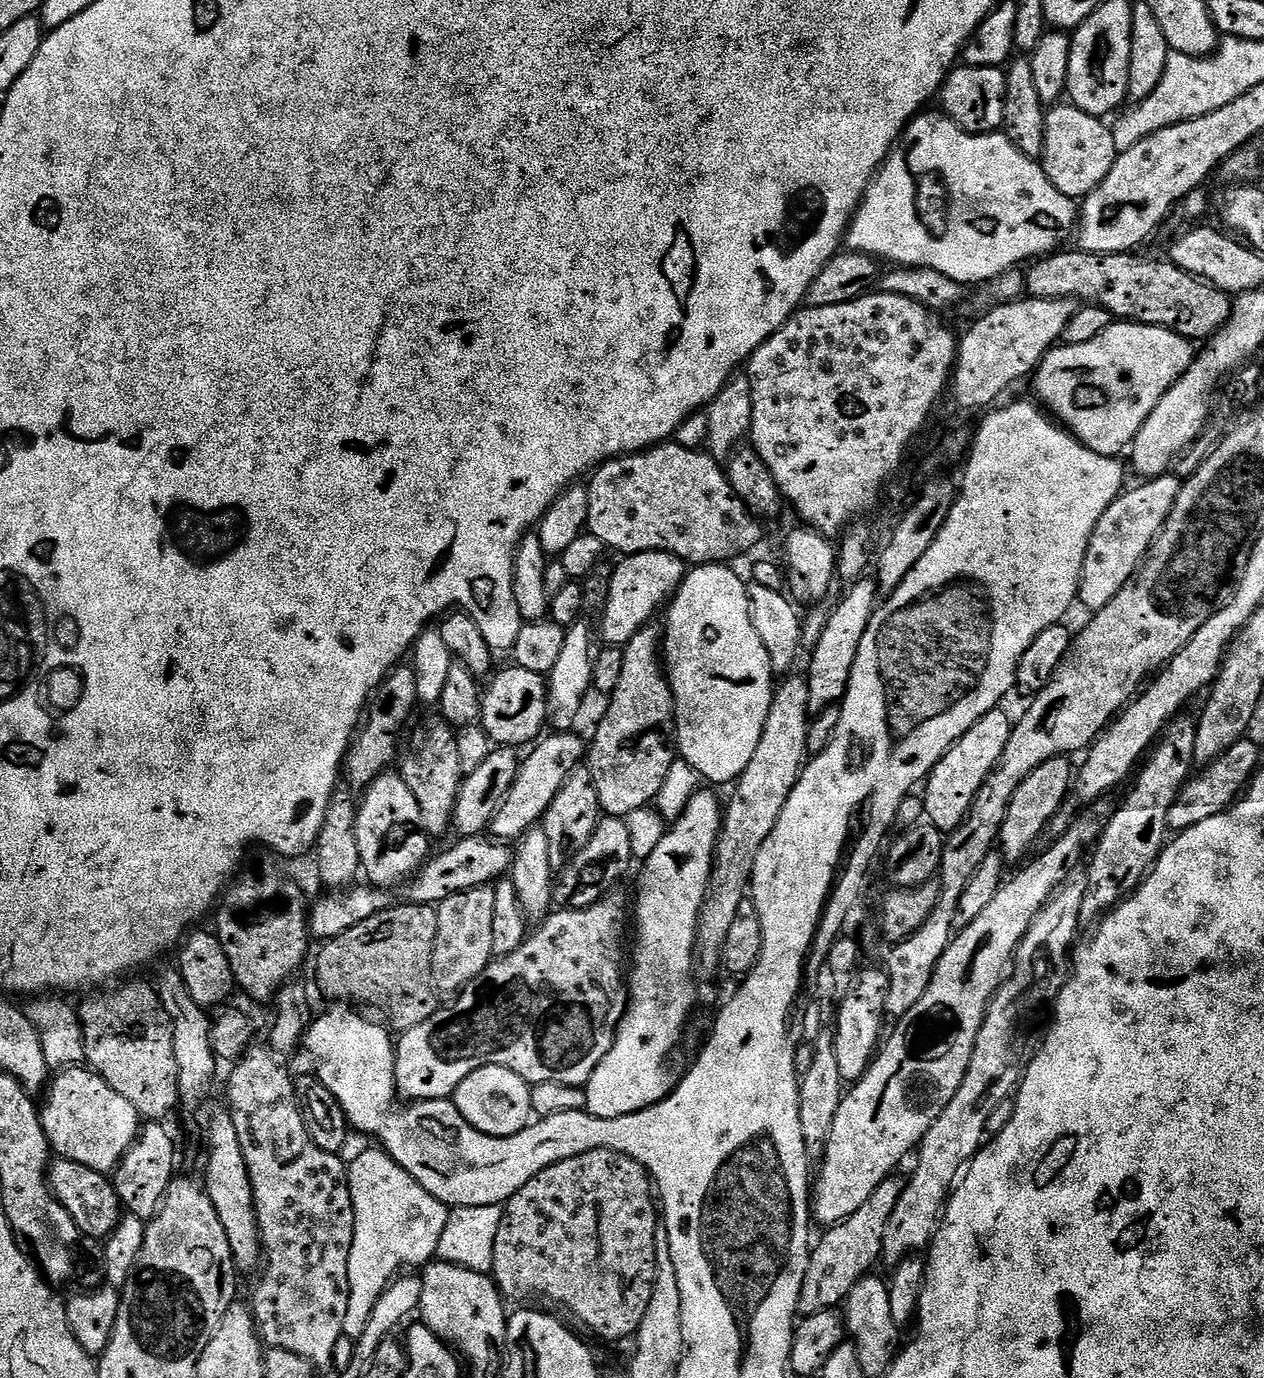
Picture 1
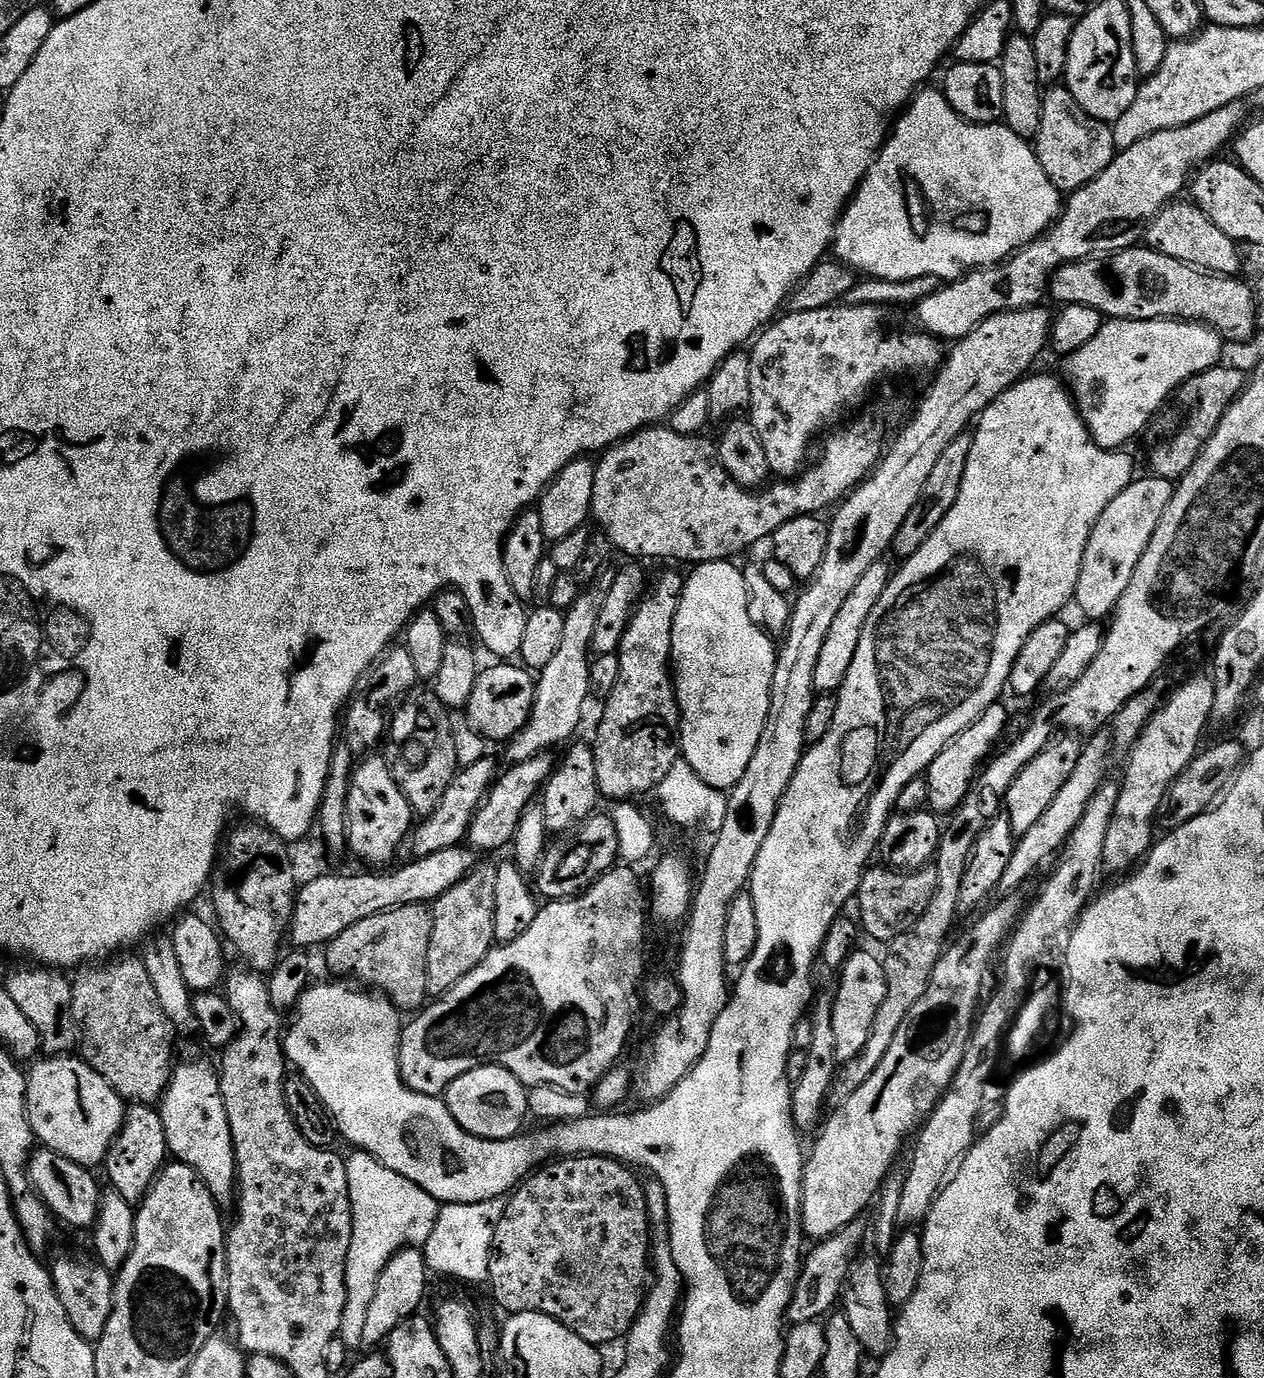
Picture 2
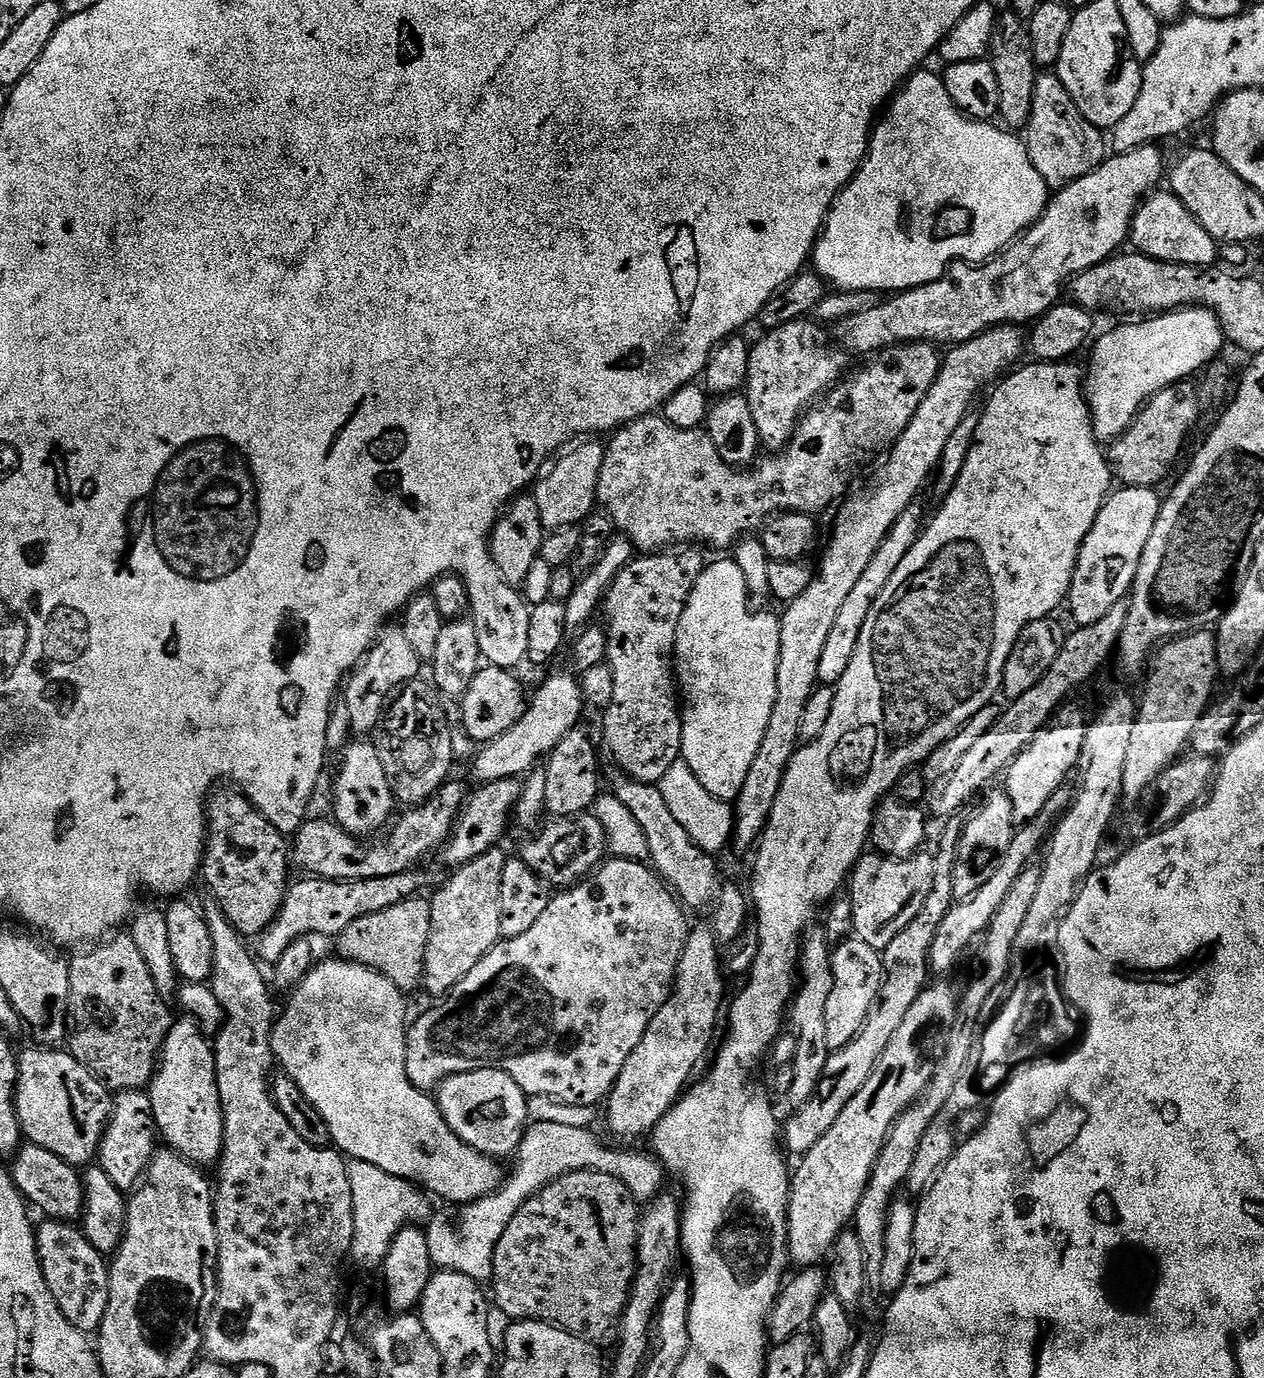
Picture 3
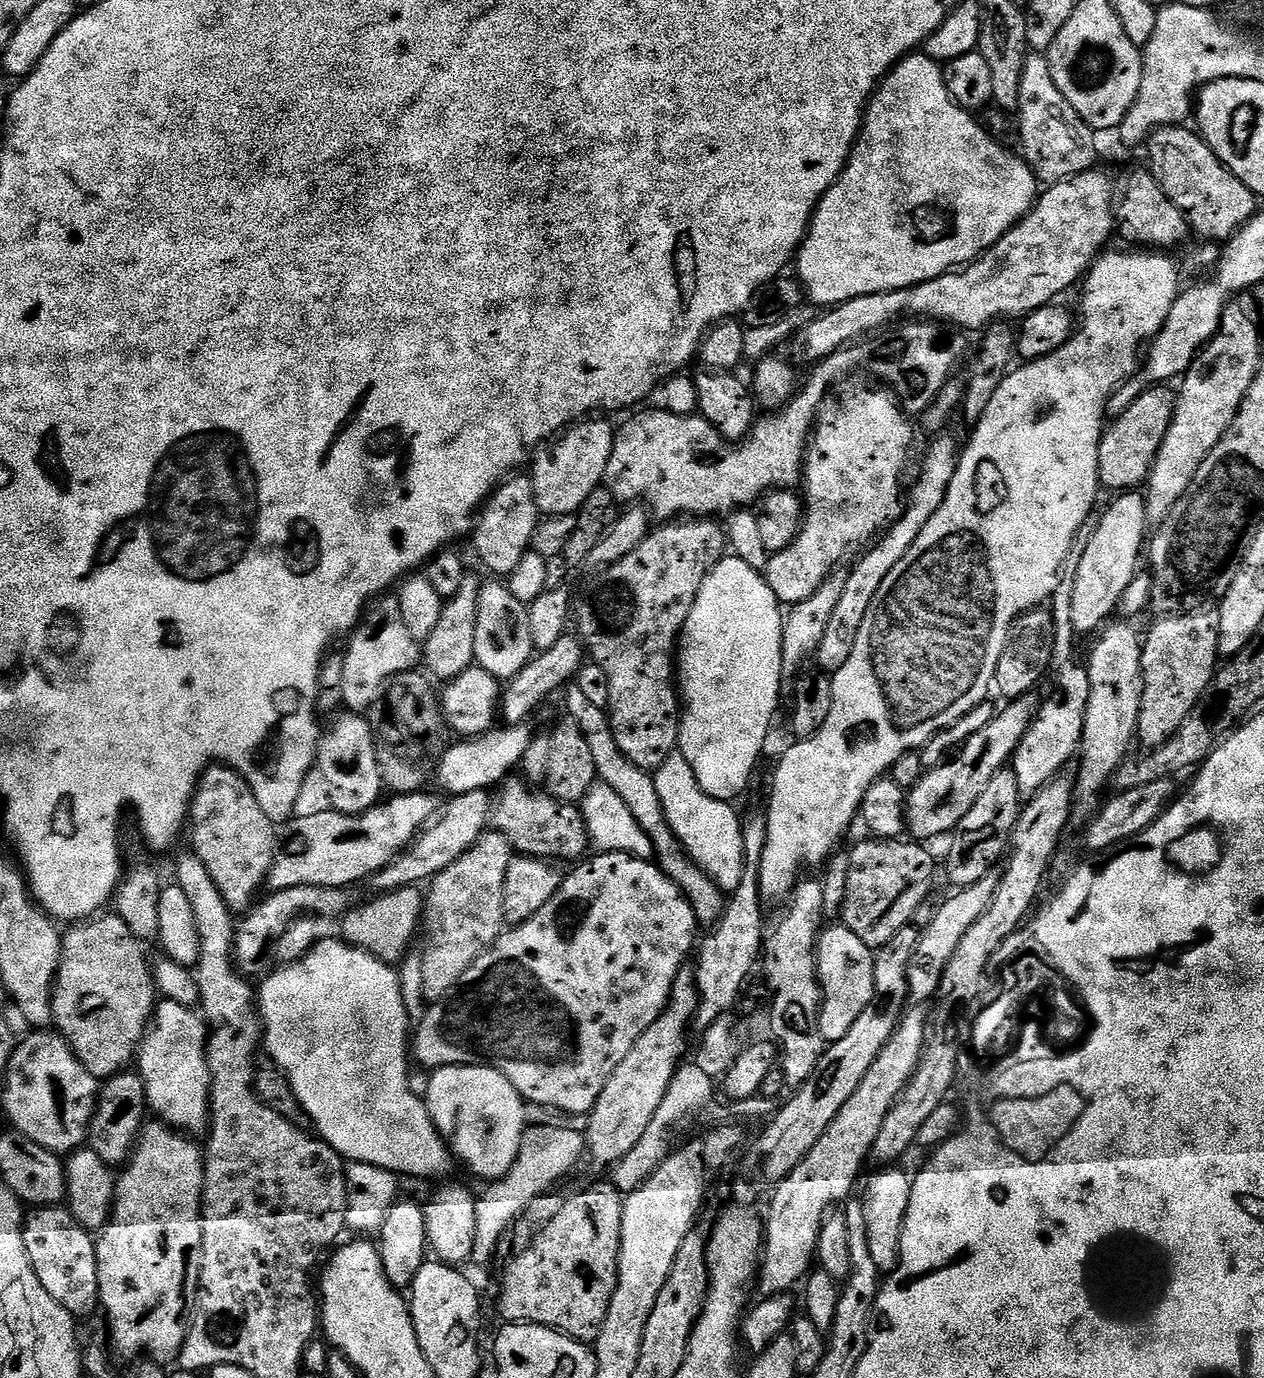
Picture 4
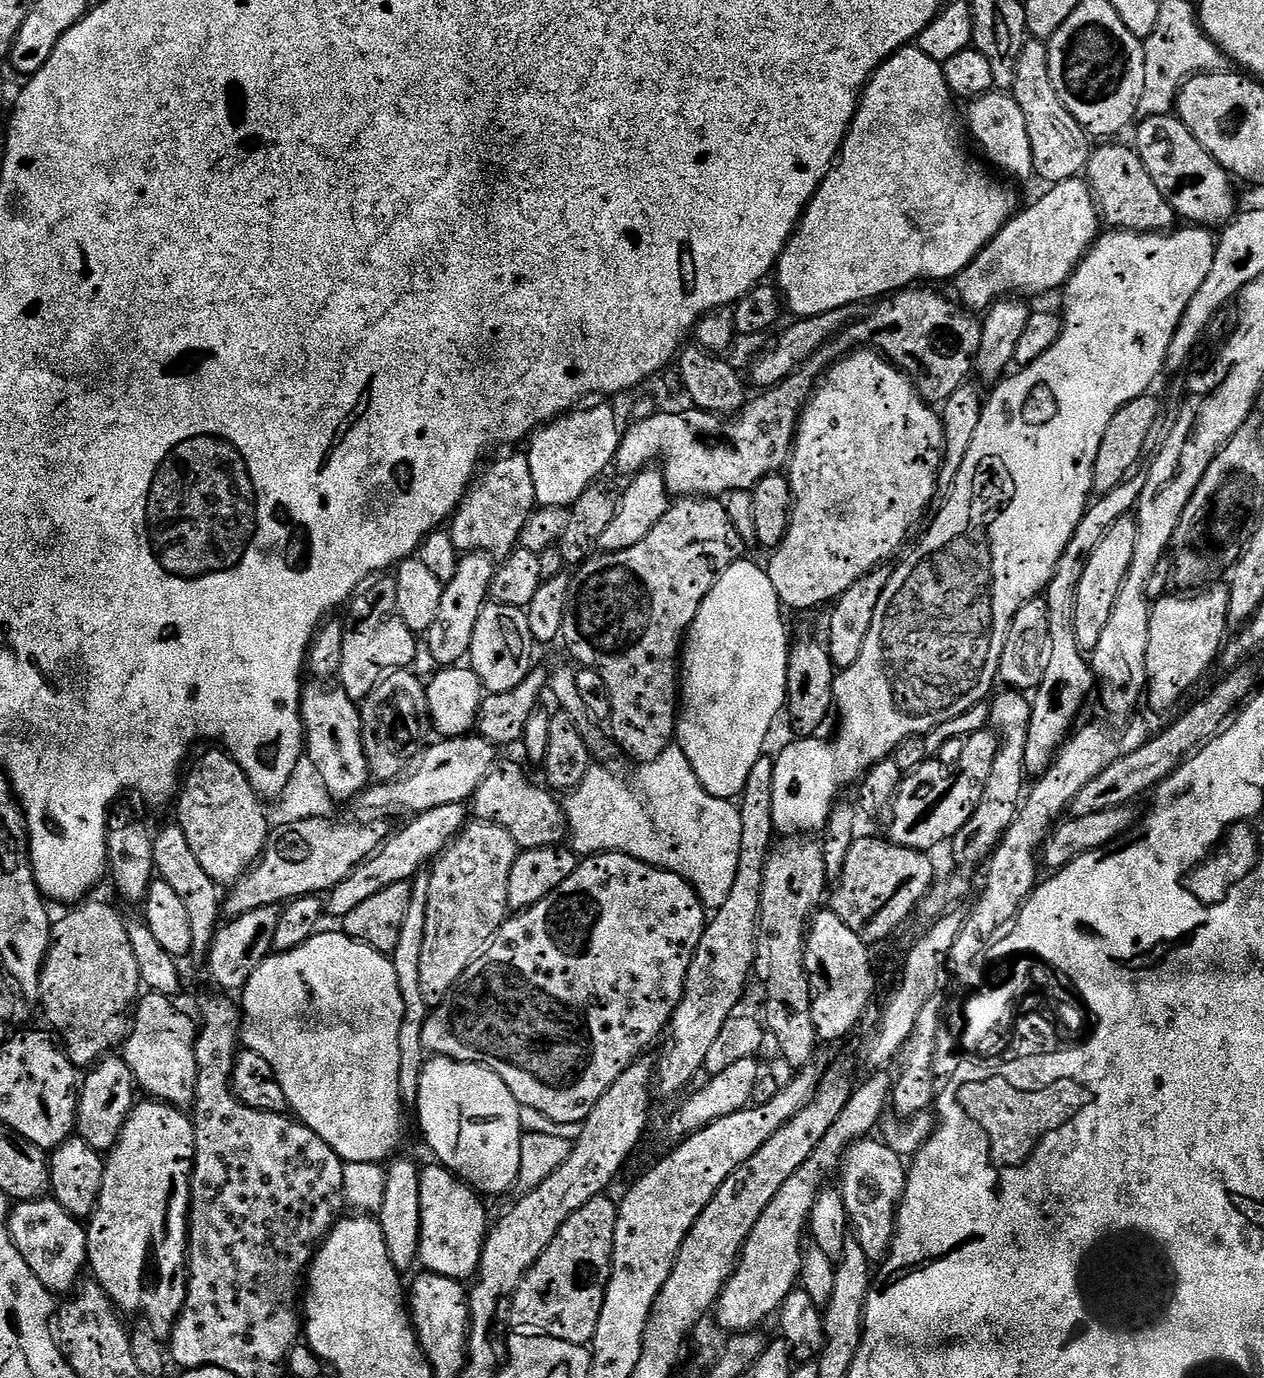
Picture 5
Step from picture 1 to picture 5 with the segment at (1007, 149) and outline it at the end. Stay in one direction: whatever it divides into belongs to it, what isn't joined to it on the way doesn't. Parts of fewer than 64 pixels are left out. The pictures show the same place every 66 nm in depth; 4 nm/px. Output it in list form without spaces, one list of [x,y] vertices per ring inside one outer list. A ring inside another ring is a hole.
[[[915,46],[899,48],[891,58],[882,62],[882,66],[878,66],[878,70],[864,85],[864,90],[860,94],[860,102],[856,106],[852,125],[848,127],[844,145],[840,147],[840,154],[836,157],[835,164],[832,165],[830,171],[826,174],[826,178],[820,183],[818,191],[812,195],[812,201],[808,203],[808,209],[801,216],[795,232],[789,238],[788,245],[782,250],[780,261],[774,269],[774,277],[776,276],[777,280],[775,280],[775,283],[782,293],[782,300],[787,311],[789,308],[793,312],[791,314],[793,317],[817,316],[818,314],[826,314],[830,310],[852,308],[857,306],[856,304],[862,303],[863,300],[872,302],[877,298],[883,298],[893,292],[915,285],[917,282],[951,281],[1000,233],[1002,226],[1016,215],[1018,203],[1016,204],[1015,190],[1007,188],[1002,181],[995,180],[991,176],[993,173],[983,163],[980,165],[964,149],[966,132],[962,127],[961,117],[960,120],[956,117],[956,108],[952,103],[954,103],[954,97],[951,90],[946,86],[944,65],[934,62],[934,58],[922,54],[920,48]]]

